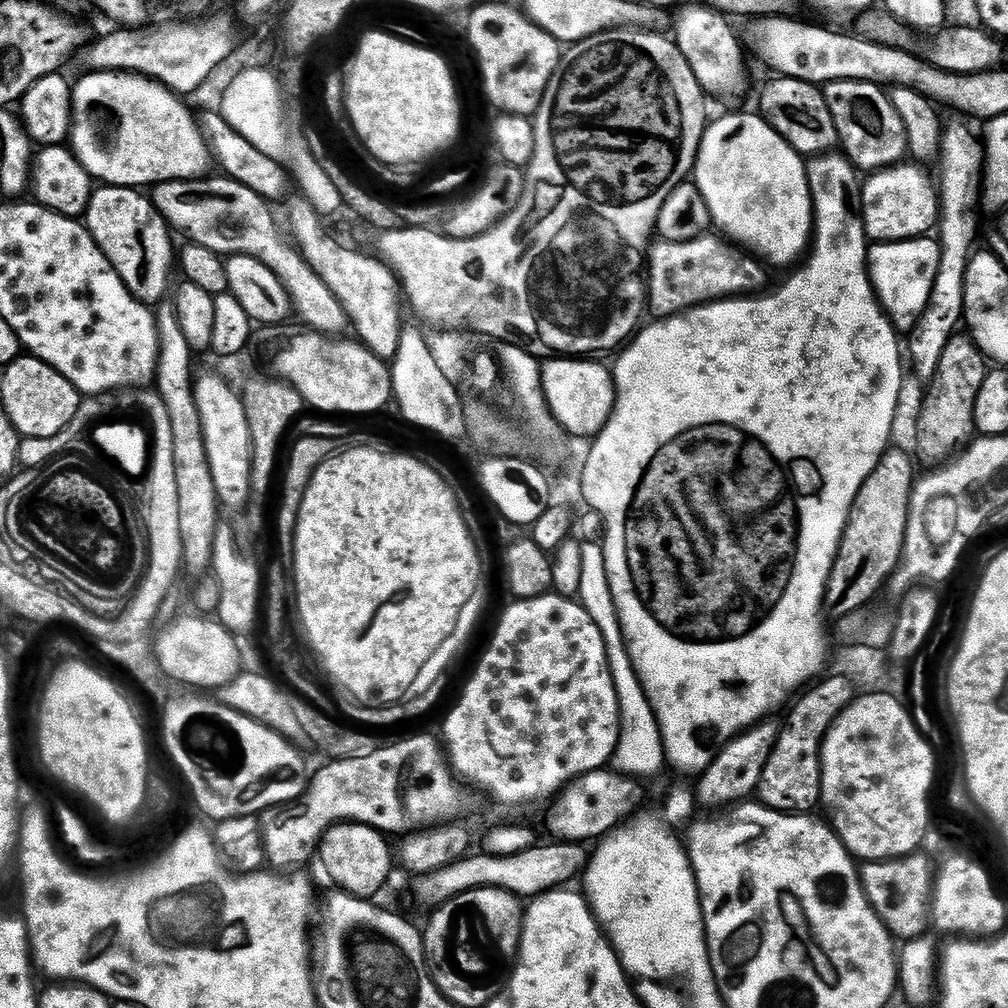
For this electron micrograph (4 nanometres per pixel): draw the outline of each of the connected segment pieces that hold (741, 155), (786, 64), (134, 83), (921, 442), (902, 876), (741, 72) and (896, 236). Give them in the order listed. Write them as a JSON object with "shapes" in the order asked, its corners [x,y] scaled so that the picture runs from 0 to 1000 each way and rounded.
{"shapes":[[[[747,113],[707,118],[698,128],[694,152],[690,154],[688,182],[696,196],[700,196],[707,223],[711,227],[714,225],[713,229],[725,241],[741,248],[747,255],[763,263],[789,263],[803,249],[804,239],[808,234],[808,207],[806,189],[802,187],[802,168],[795,152],[789,151],[758,120],[757,115]]],[[[775,14],[772,16],[759,16],[757,18],[750,18],[745,21],[746,24],[742,28],[742,40],[740,36],[740,44],[743,49],[747,48],[748,51],[754,55],[754,60],[758,63],[763,63],[767,67],[767,72],[773,73],[775,76],[783,79],[798,79],[801,83],[808,83],[811,85],[820,85],[825,82],[826,79],[857,79],[857,39],[858,37],[852,34],[846,34],[846,36],[840,36],[837,32],[824,32],[821,28],[813,28],[810,24],[797,24],[794,20],[781,20],[781,15]]],[[[91,69],[83,75],[79,80],[74,80],[73,90],[71,92],[71,106],[73,108],[73,118],[71,120],[71,130],[69,132],[69,147],[73,152],[79,164],[86,169],[87,174],[92,180],[98,181],[103,185],[114,185],[117,187],[134,187],[138,188],[139,183],[147,183],[146,185],[154,185],[165,181],[166,179],[193,179],[202,177],[207,174],[206,162],[211,162],[212,155],[208,150],[207,140],[204,138],[203,132],[200,130],[199,124],[190,116],[190,111],[182,103],[180,96],[172,91],[169,87],[164,87],[162,83],[138,73],[128,73],[126,71],[105,71],[102,69]]],[[[949,331],[942,339],[938,339],[938,347],[935,347],[929,372],[924,374],[922,380],[925,382],[909,413],[908,451],[913,451],[921,460],[943,457],[949,451],[948,444],[955,445],[966,433],[966,403],[978,372],[978,354],[963,335],[955,332]]],[[[906,847],[892,853],[880,854],[878,861],[864,861],[858,868],[853,868],[853,876],[857,878],[857,886],[861,888],[865,901],[873,908],[873,913],[882,926],[890,934],[900,935],[918,928],[923,921],[925,895],[927,892],[927,861],[921,858],[921,853],[914,847]]],[[[679,8],[675,12],[675,22],[671,26],[670,43],[674,44],[681,62],[685,62],[685,69],[688,69],[688,77],[698,86],[703,96],[711,95],[714,99],[734,99],[742,91],[742,71],[738,68],[738,52],[736,40],[730,37],[728,29],[722,25],[723,17],[709,8]]],[[[886,165],[864,172],[851,190],[851,210],[857,219],[857,232],[870,242],[917,236],[931,218],[931,190],[921,180],[916,166]]]]}

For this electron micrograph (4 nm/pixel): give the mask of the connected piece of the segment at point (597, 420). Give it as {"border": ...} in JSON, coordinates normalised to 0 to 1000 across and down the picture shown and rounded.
{"border":[[[548,355],[537,364],[536,378],[540,384],[540,394],[548,413],[561,430],[567,435],[590,435],[603,421],[607,406],[611,403],[611,379],[606,368],[598,365],[598,360],[587,355]]]}

